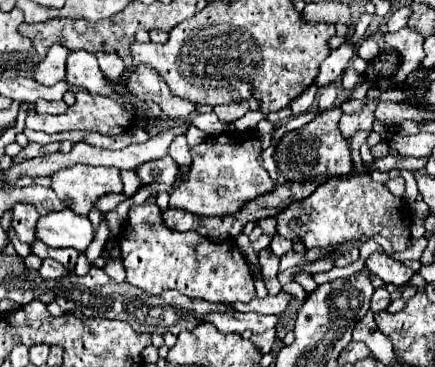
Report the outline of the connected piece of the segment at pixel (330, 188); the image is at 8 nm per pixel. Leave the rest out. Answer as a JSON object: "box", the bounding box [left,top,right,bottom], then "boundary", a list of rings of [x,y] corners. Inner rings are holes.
{"box":[277,175,411,251],"boundary":[[[351,175],[351,177],[337,177],[329,179],[327,183],[319,185],[311,193],[311,197],[305,197],[303,201],[295,201],[295,205],[289,205],[283,209],[283,213],[277,215],[277,233],[289,241],[301,241],[307,249],[325,249],[329,245],[345,243],[359,237],[373,237],[383,235],[391,241],[393,251],[405,251],[407,241],[411,237],[411,215],[407,211],[407,205],[401,197],[395,197],[383,183],[377,183],[371,179],[371,175]]]}

